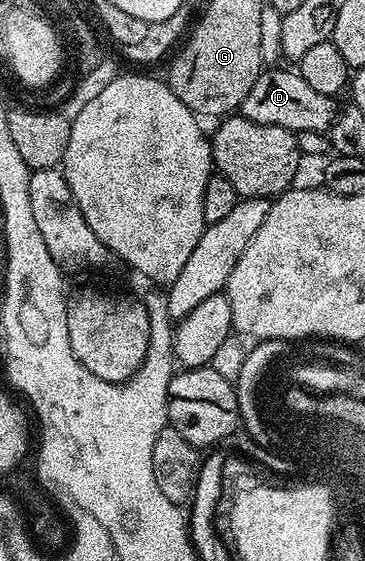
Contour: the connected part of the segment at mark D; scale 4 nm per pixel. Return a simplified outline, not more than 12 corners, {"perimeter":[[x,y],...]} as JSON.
{"perimeter":[[272,67],[250,87],[242,116],[324,133],[337,102],[299,71]]}

